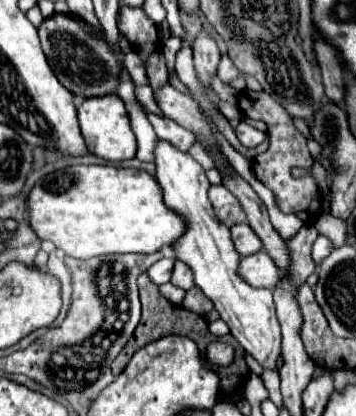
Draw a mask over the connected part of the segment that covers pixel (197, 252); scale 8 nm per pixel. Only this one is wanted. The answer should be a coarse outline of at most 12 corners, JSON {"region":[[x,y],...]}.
{"region":[[169,142],[155,166],[173,242],[233,338],[277,370],[273,292],[235,274],[241,256],[215,218],[205,170]]}

